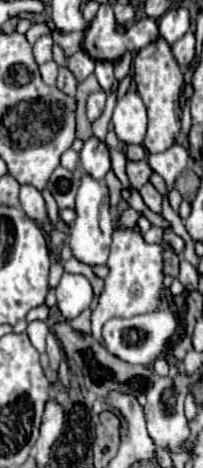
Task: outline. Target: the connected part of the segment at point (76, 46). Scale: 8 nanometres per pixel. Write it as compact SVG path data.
M78 31L78 33L68 33L68 35L56 35L54 33L54 41L64 49L66 57L72 55L74 51L80 51L82 49L82 39L84 39L84 33Z

